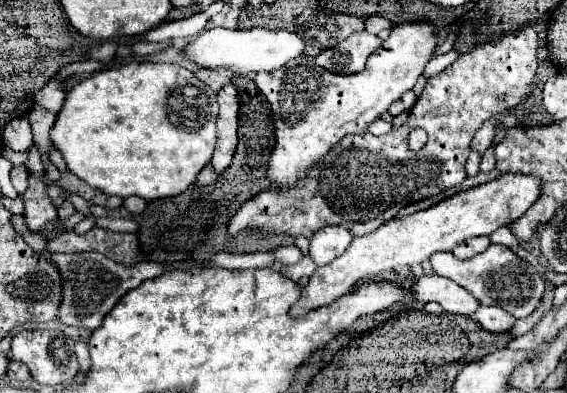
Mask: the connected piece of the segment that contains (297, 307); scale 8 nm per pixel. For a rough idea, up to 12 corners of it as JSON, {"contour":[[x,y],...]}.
{"contour":[[509,173],[391,219],[317,267],[293,317],[515,223],[541,179]]}

